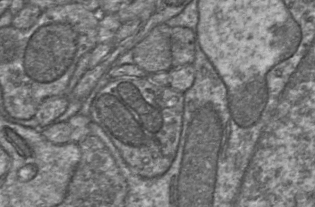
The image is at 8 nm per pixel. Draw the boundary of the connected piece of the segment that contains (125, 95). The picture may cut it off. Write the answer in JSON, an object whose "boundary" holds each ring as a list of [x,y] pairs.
{"boundary":[[[123,76],[120,78],[112,79],[111,81],[108,82],[106,86],[104,86],[97,93],[90,107],[90,118],[91,121],[100,125],[100,127],[105,131],[105,133],[109,136],[111,141],[119,150],[126,164],[135,174],[144,178],[152,178],[164,174],[169,169],[176,156],[181,130],[182,130],[183,109],[184,109],[184,93],[174,90],[169,85],[162,86],[162,85],[153,84],[146,77]]]}

